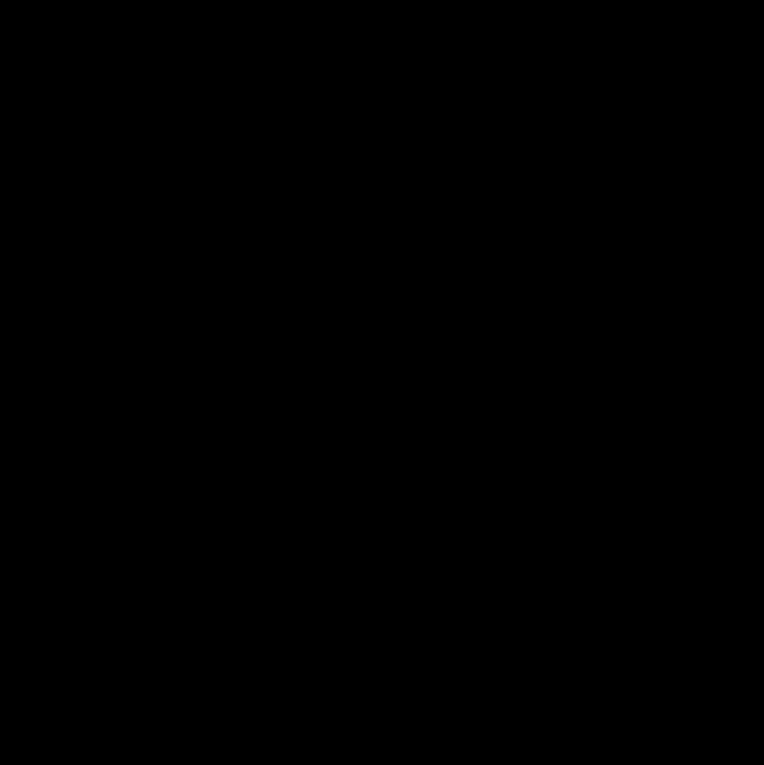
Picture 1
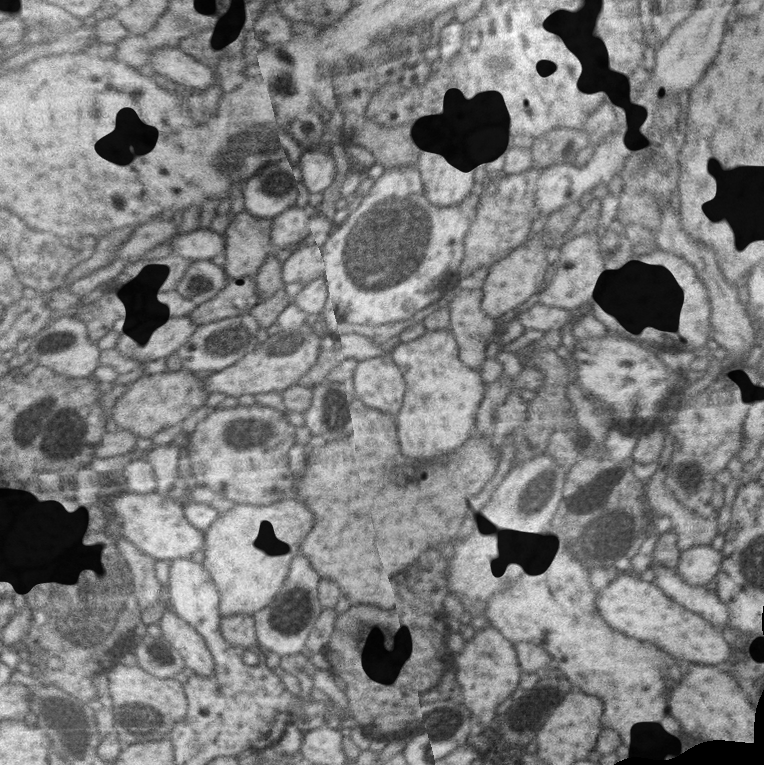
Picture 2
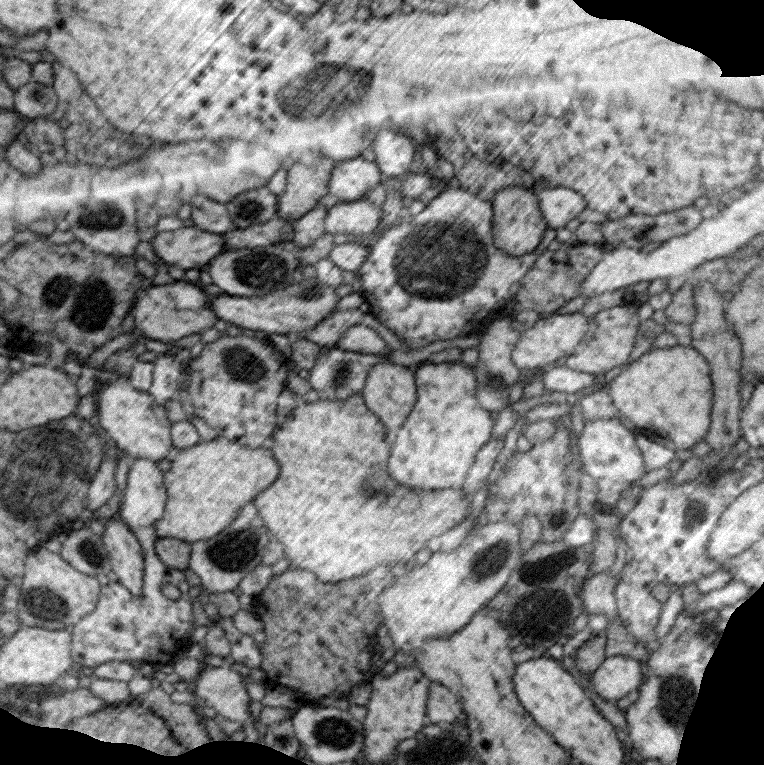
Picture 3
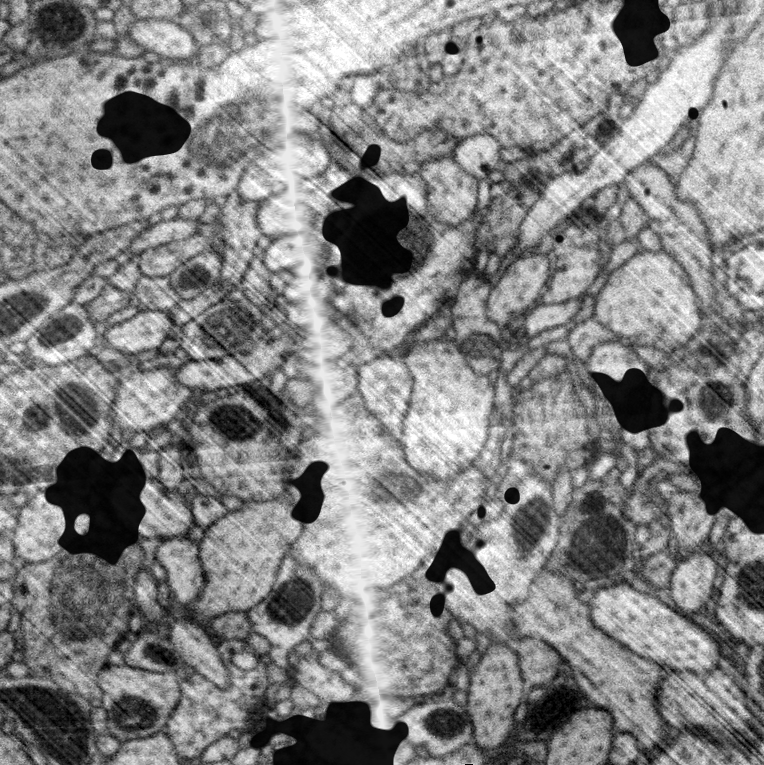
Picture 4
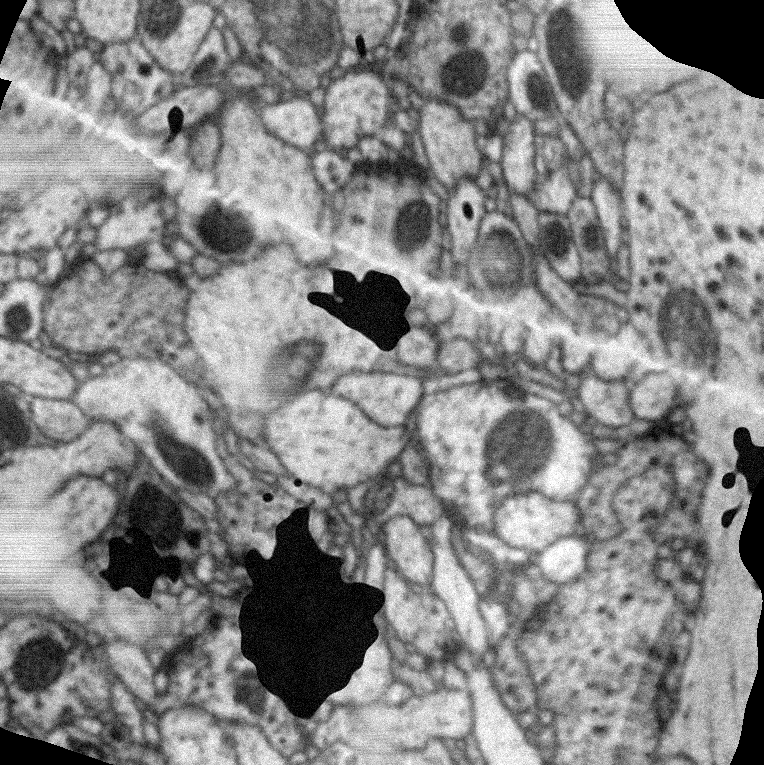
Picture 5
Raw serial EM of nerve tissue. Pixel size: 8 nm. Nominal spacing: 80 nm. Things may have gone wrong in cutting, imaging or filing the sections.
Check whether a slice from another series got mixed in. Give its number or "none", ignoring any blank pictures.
none

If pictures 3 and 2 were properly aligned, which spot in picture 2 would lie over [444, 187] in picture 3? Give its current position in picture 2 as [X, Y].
[370, 177]

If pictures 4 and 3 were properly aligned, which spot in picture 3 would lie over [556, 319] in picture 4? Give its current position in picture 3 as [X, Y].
[573, 385]

